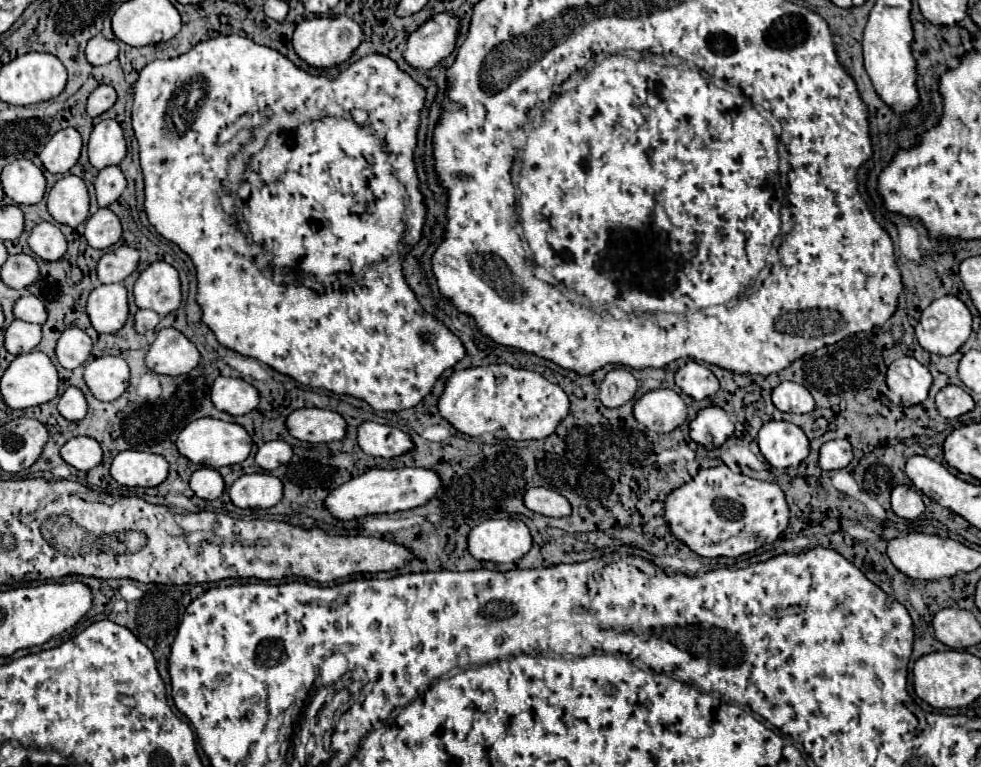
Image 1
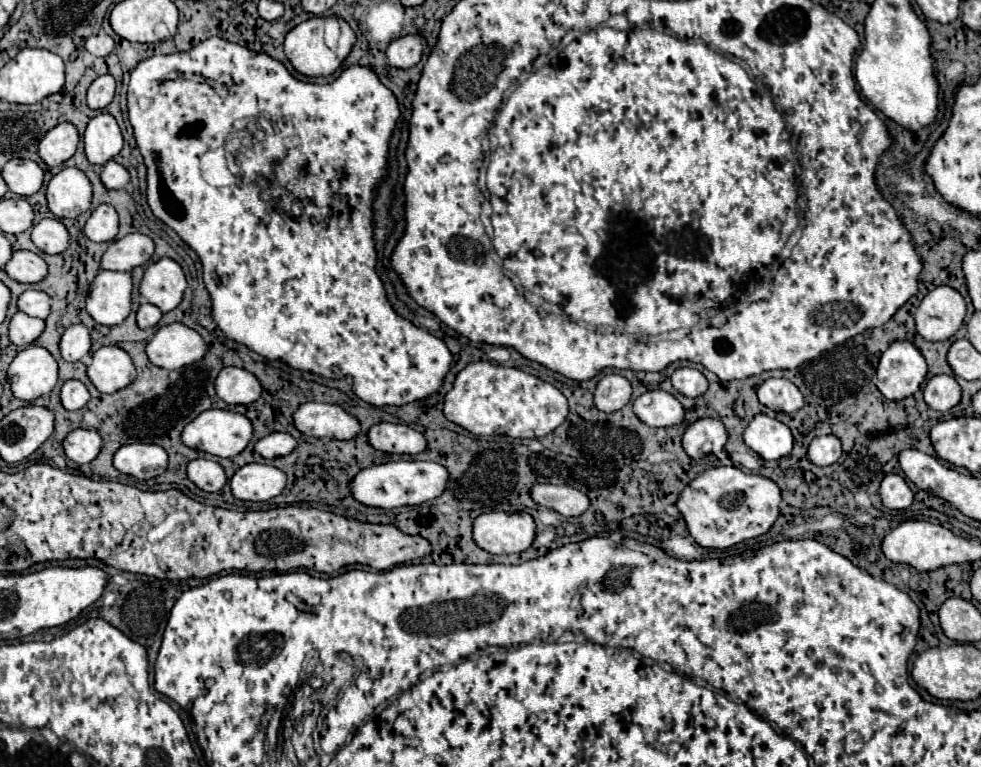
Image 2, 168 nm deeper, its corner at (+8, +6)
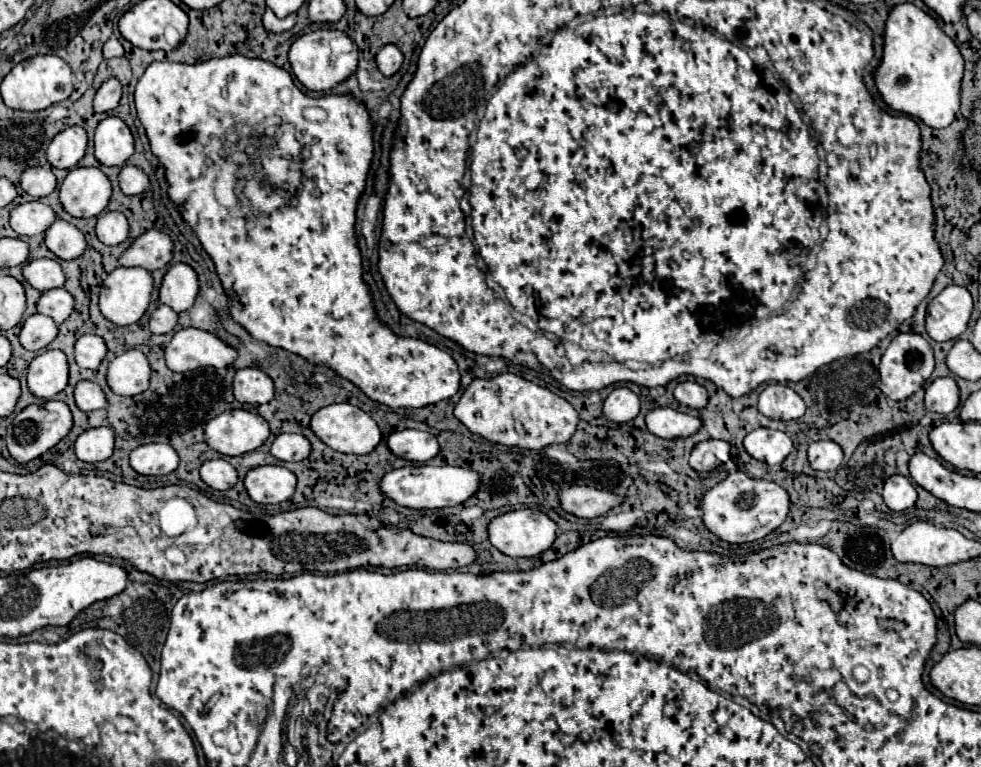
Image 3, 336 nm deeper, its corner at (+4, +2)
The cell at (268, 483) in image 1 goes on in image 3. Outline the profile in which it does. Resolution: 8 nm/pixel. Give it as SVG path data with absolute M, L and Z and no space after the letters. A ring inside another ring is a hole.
M258 466L244 478L246 490L254 502L280 504L296 490L296 476L284 466Z

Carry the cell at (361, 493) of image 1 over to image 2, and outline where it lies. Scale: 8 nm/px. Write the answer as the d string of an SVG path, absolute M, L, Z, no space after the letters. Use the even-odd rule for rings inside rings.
M398 460L386 462L380 466L362 468L350 482L350 494L356 502L372 508L398 508L398 506L414 506L426 500L440 496L446 488L448 472L444 466L436 462L418 462L418 460Z

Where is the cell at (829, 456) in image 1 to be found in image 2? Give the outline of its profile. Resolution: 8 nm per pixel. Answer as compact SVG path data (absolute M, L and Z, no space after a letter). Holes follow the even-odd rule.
M818 436L810 442L808 460L816 466L830 466L842 454L842 444L836 436Z

